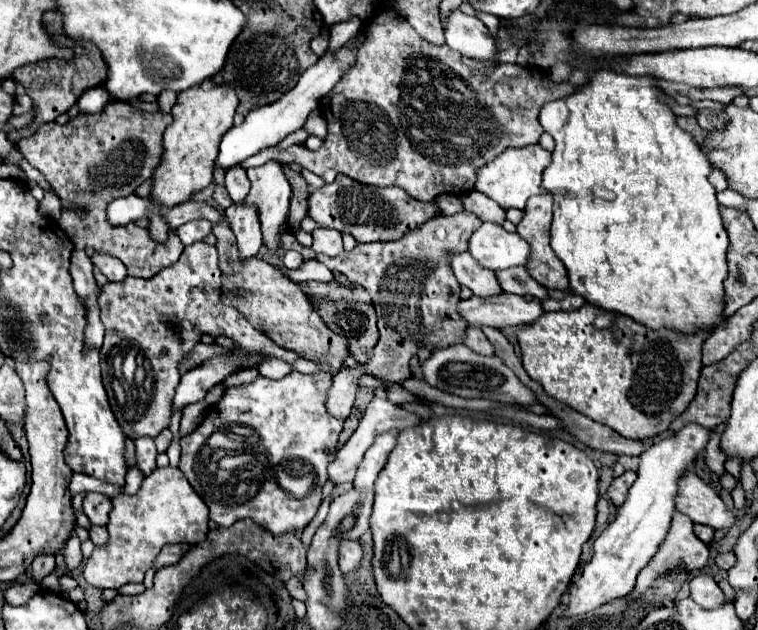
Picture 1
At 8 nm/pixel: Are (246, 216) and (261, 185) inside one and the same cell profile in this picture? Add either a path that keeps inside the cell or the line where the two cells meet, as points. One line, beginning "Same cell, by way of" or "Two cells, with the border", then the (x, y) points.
Two cells, with the border (242, 203), (243, 205), (255, 206), (255, 209), (258, 211), (258, 220), (260, 221), (263, 236), (263, 245)

